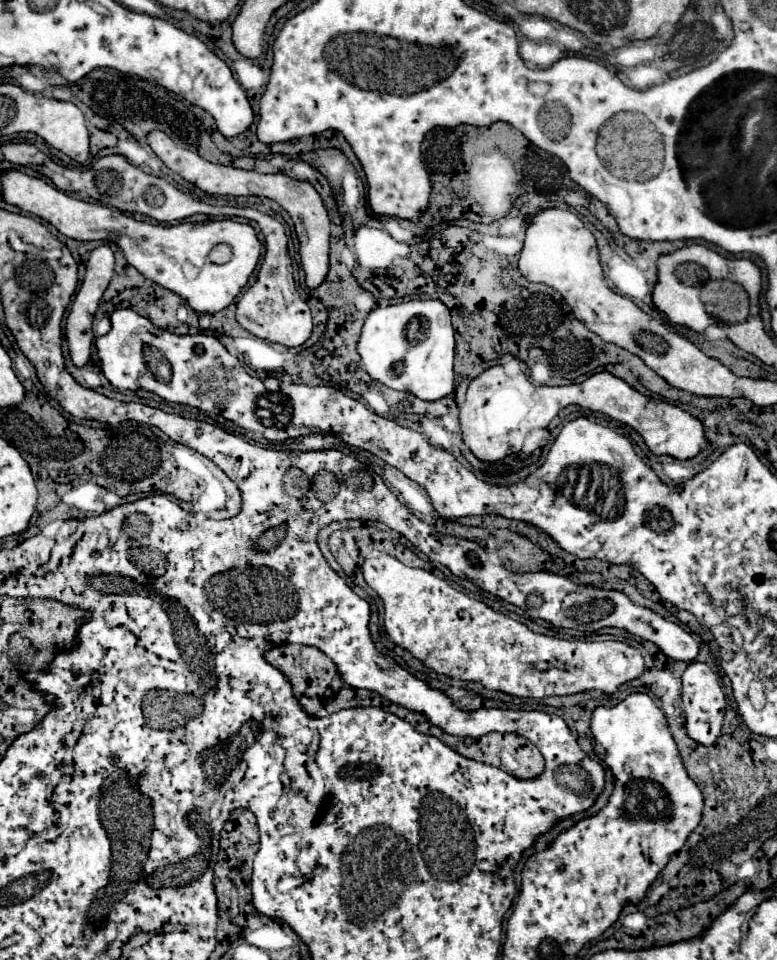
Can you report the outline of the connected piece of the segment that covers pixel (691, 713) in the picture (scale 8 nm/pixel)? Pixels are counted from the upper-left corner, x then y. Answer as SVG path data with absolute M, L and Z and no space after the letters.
M692 662L682 674L682 684L684 684L682 708L684 708L684 714L686 714L688 736L692 740L696 740L698 744L710 746L720 736L720 728L722 728L724 712L726 712L726 696L722 686L720 686L720 676L716 672L712 672L712 668L708 664Z

